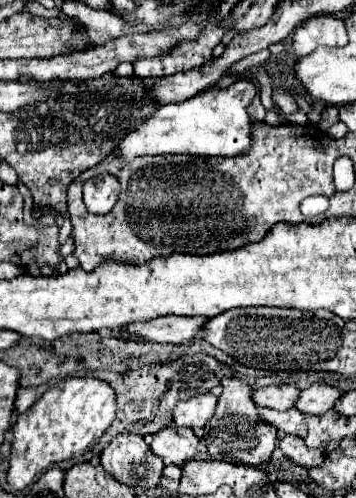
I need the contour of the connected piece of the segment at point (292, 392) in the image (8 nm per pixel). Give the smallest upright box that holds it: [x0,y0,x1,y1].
[253,385,299,411]

